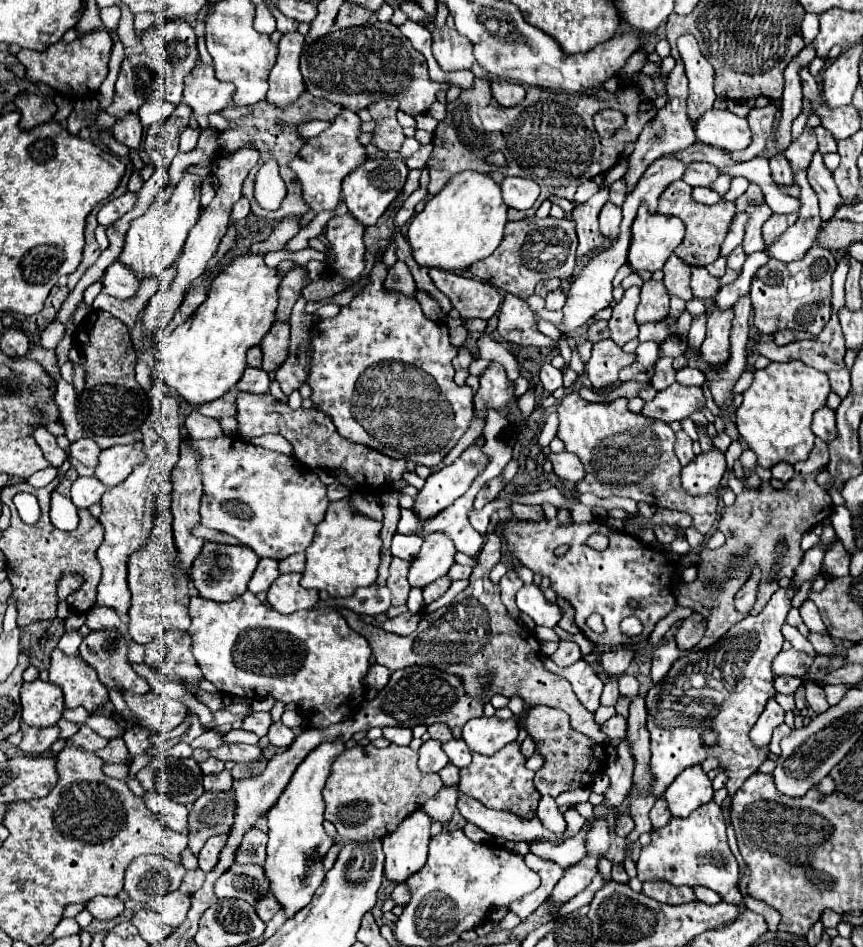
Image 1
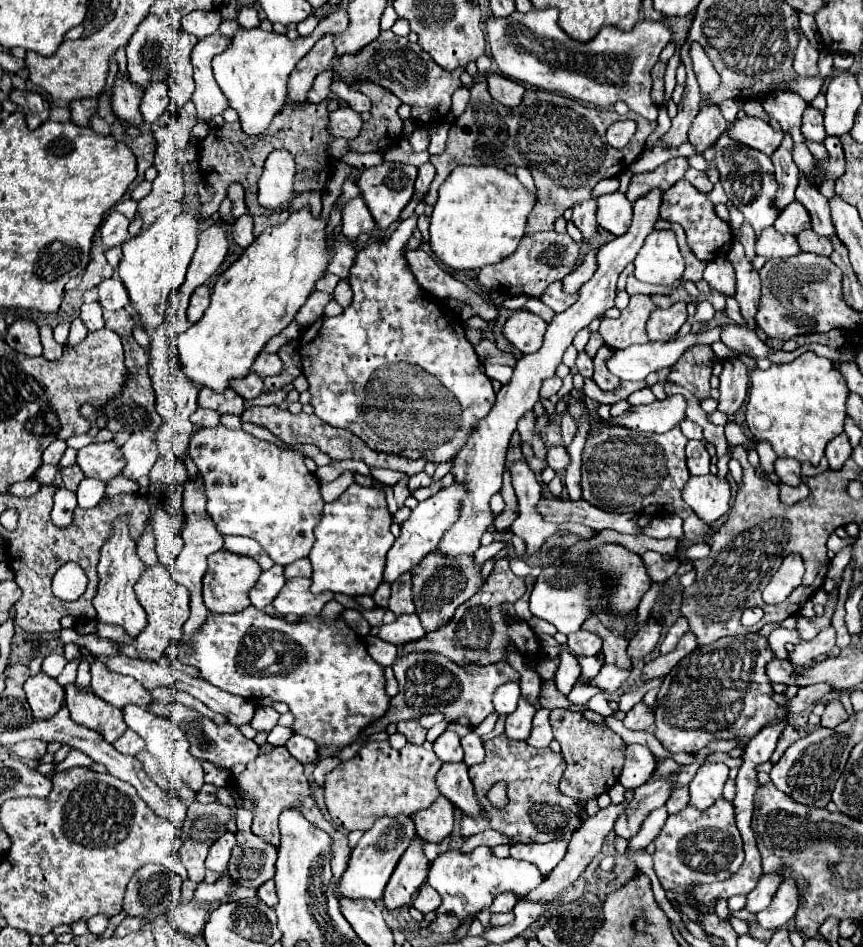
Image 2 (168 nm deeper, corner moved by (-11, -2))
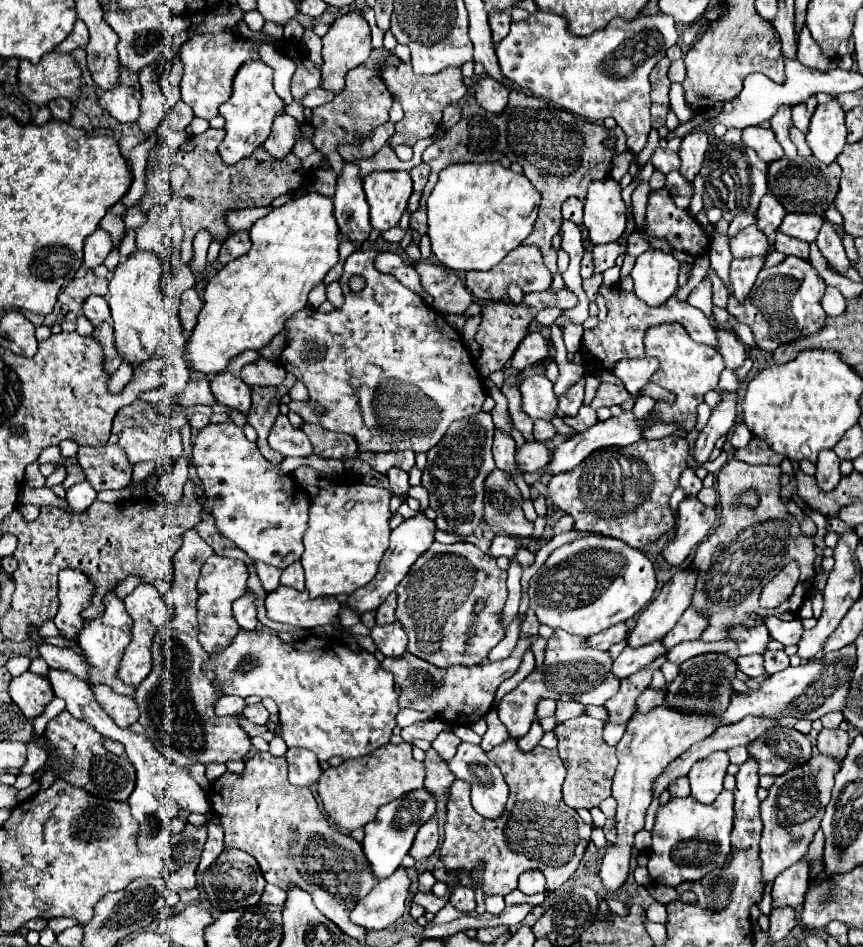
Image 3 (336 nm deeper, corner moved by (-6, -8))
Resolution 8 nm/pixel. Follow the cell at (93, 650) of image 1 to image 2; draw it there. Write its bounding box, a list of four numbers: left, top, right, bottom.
[91,664,151,708]

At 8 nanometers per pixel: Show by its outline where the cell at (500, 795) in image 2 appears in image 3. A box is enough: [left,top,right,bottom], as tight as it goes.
[448,742,508,818]

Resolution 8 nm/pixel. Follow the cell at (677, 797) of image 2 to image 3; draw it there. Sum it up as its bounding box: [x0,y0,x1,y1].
[670,778,690,798]

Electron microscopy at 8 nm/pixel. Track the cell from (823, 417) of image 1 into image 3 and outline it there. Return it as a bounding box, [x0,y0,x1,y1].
[816,450,842,492]

